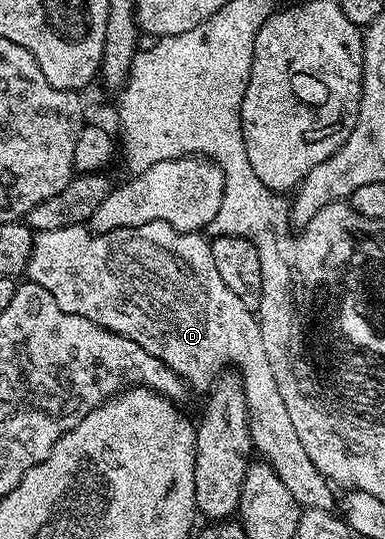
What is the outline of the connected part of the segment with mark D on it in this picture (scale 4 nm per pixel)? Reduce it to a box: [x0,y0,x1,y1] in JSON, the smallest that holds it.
[26,220,334,509]

